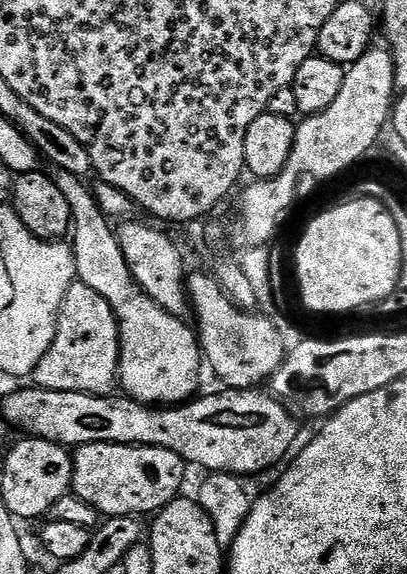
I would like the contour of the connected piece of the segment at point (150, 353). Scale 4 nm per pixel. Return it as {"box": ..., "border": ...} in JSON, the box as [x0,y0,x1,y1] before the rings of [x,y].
{"box":[48,165,204,407],"border":[[[50,165],[48,172],[72,207],[72,248],[77,280],[92,287],[92,291],[100,291],[117,315],[121,339],[121,357],[118,360],[121,392],[134,401],[159,407],[180,405],[191,400],[199,392],[200,367],[204,361],[195,330],[182,322],[181,316],[160,308],[143,293],[124,259],[111,218],[106,217],[96,203],[93,188],[89,184],[86,186],[83,178],[62,167]]]}

